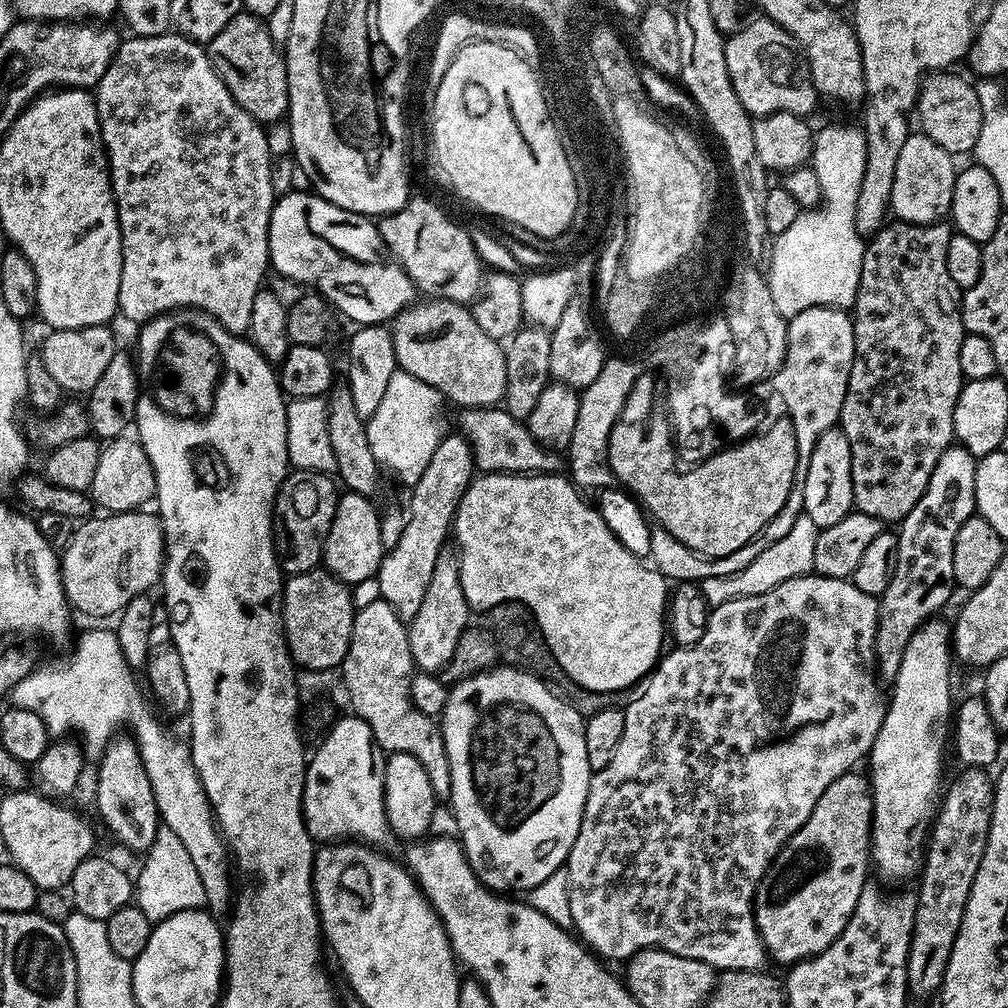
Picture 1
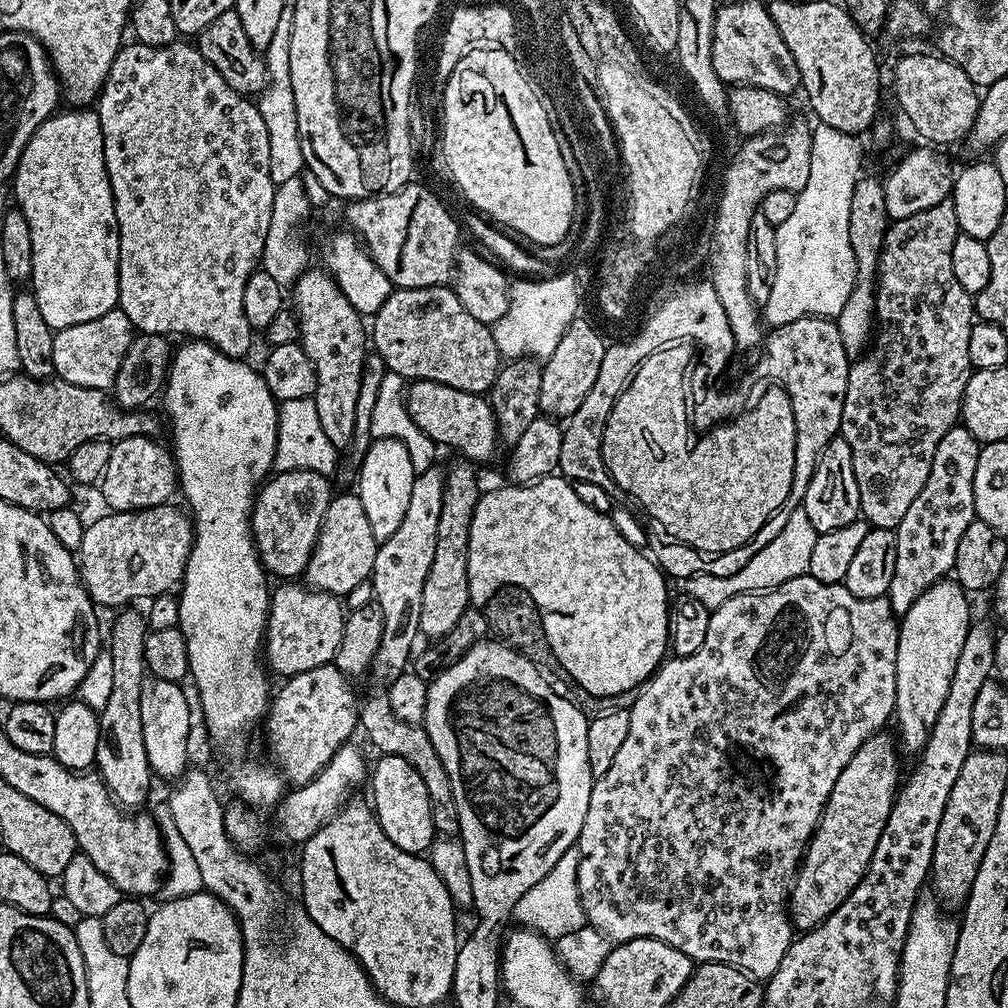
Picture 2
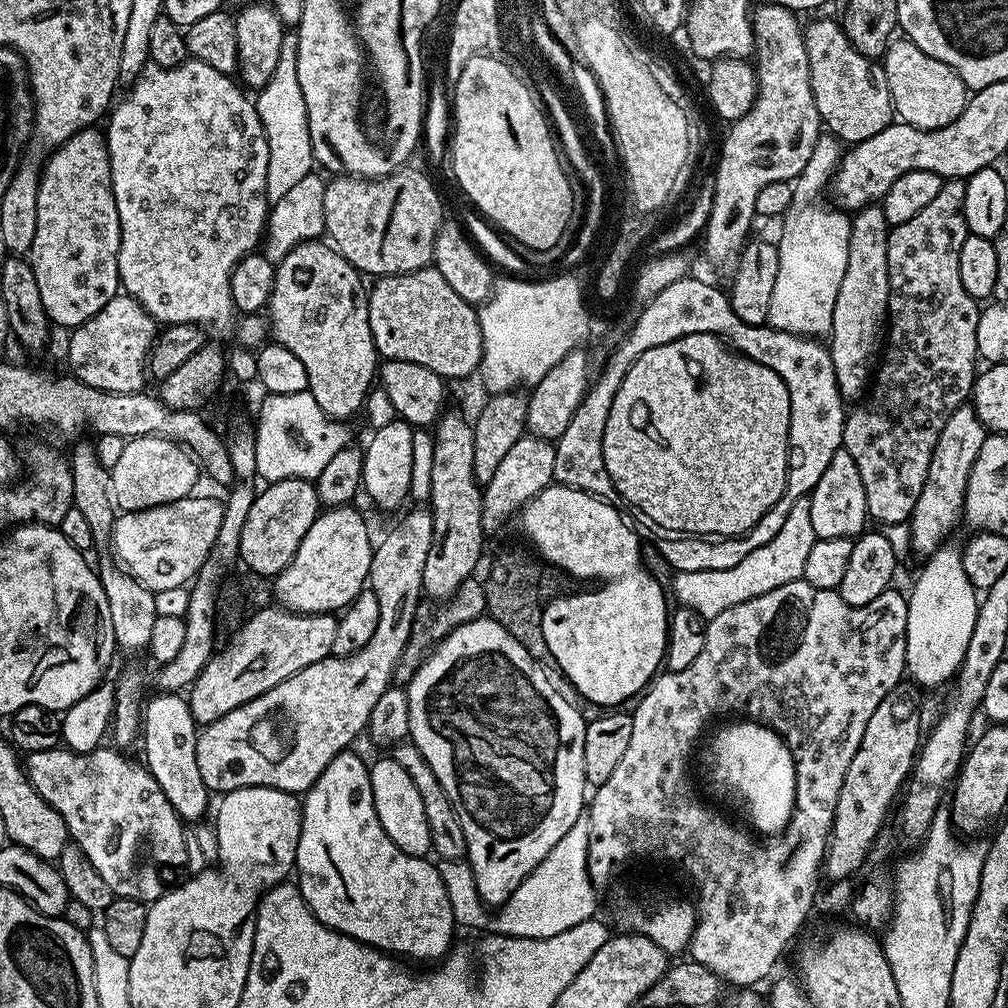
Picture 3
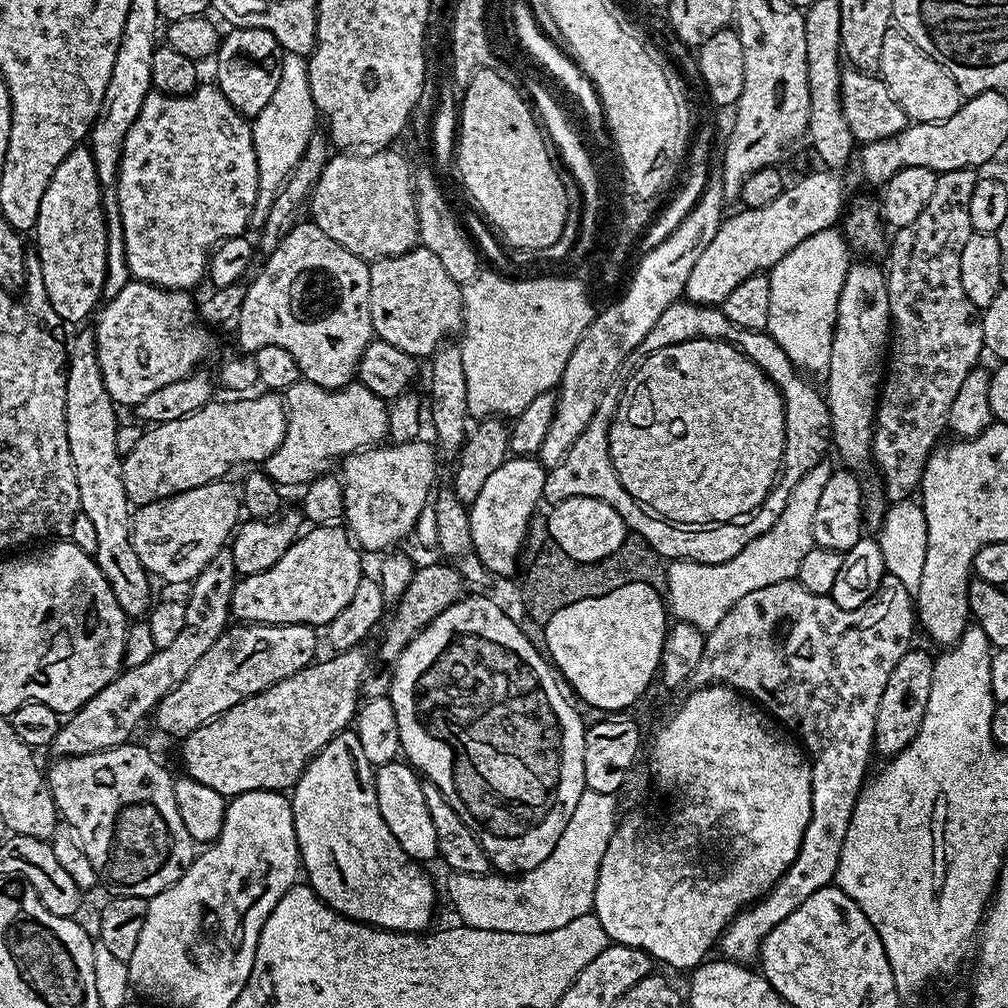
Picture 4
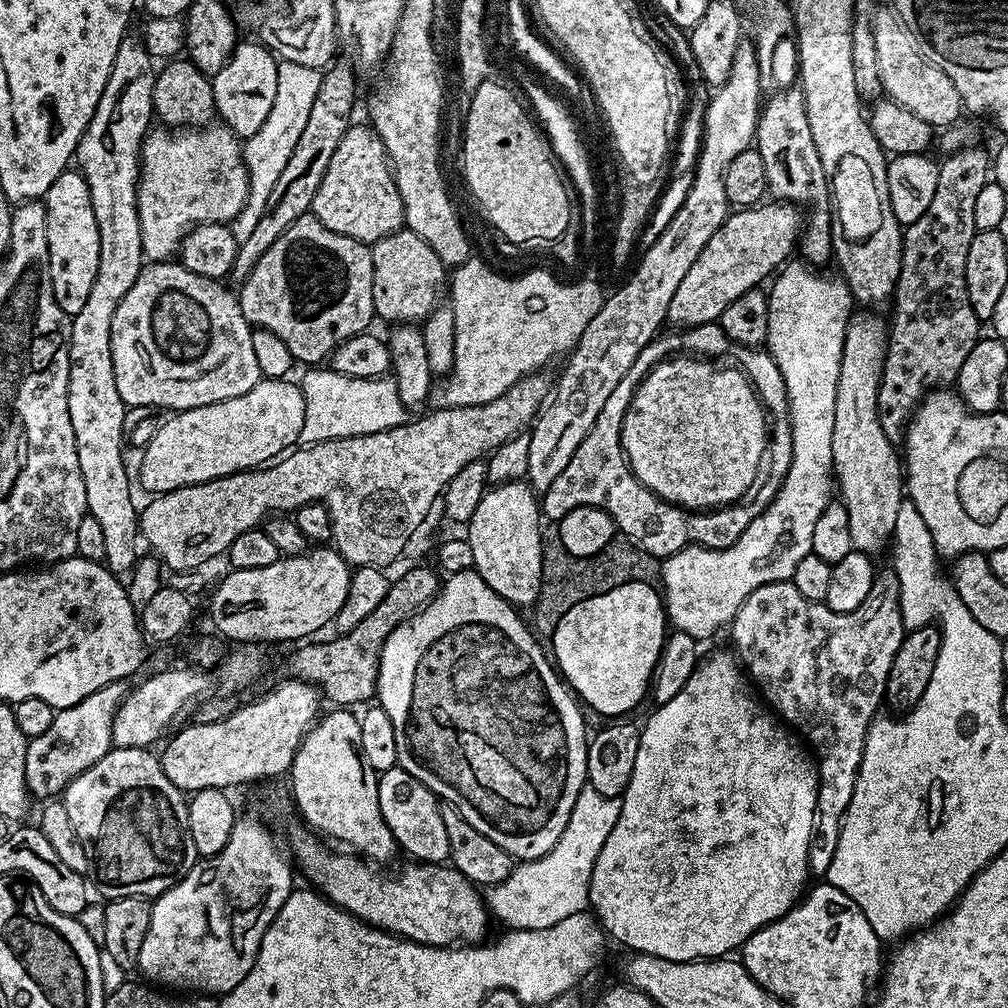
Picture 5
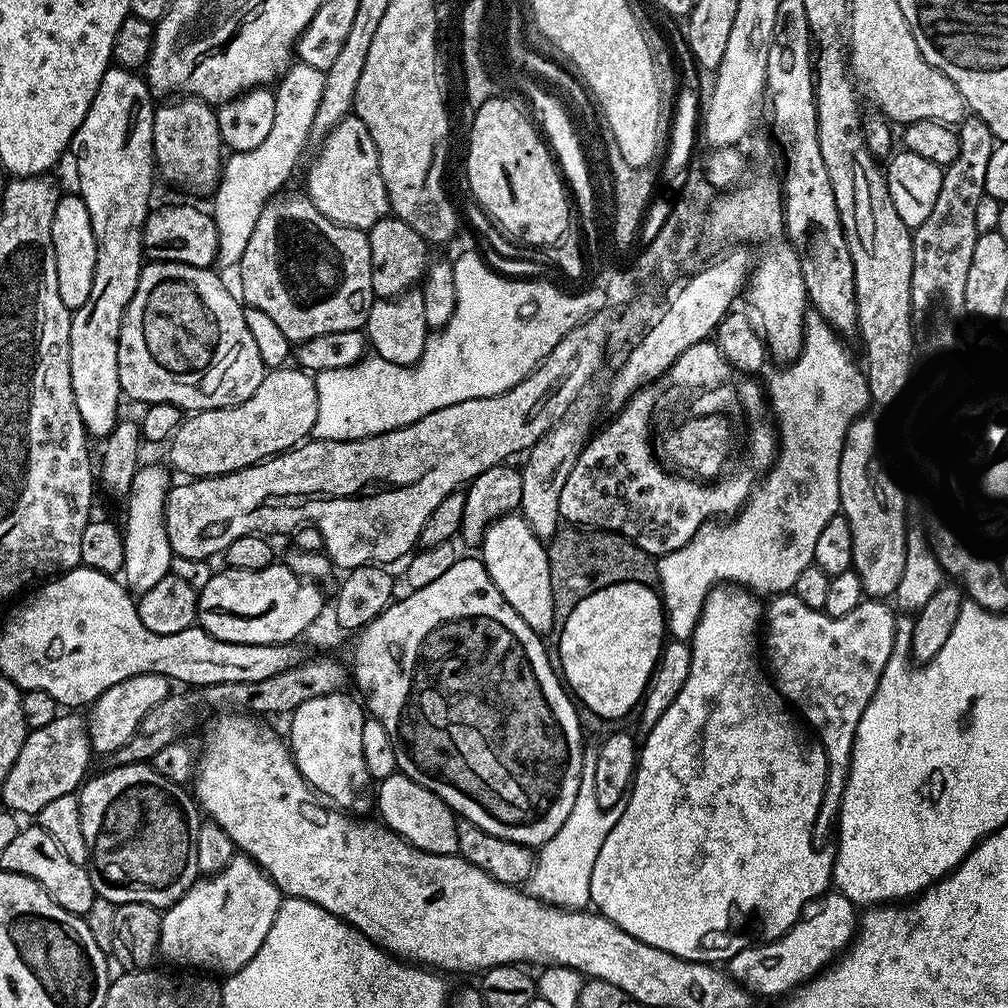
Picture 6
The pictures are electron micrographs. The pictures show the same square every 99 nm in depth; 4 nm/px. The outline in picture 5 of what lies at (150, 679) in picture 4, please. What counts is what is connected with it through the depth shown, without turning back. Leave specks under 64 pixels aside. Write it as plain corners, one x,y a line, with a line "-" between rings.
119,680
113,684
107,684
102,690
95,691
78,702
74,707
62,708
51,722
45,733
31,737
26,752
26,782
29,793
36,799
48,800
61,795
70,781
84,773
94,763
100,761
113,748
113,724
117,714
117,708
125,699
130,688
125,681

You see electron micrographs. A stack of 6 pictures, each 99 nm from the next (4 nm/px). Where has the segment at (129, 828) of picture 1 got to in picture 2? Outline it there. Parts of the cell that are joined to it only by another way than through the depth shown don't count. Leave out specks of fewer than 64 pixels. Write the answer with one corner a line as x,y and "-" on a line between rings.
124,610
120,617
112,624
112,633
106,636
106,655
114,662
114,687
110,690
110,698
106,698
106,706
99,709
100,737
98,738
97,756
94,763
105,786
108,787
108,795
125,810
136,810
139,804
147,805
148,791
152,788
154,773
150,762
146,758
146,741
142,738
142,682
146,675
144,666
144,639
150,630
147,619
136,612

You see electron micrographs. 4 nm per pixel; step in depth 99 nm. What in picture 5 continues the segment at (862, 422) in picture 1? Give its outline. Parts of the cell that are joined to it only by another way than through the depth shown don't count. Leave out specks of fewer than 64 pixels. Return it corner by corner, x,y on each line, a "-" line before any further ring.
976,147
959,148
939,161
938,190
934,190
930,206
926,206
918,222
903,229
902,270
898,274
896,295
891,305
888,352
884,356
884,372
880,376
876,403
882,430
886,438
893,442
905,439
908,423
929,392
955,381
958,370
962,370
962,362
966,362
966,354
974,350
982,336
982,321
970,306
970,294
966,294
966,254
970,254
970,242
974,242
978,231
974,222
974,201
978,198
978,190
982,190
982,186
990,180
990,152

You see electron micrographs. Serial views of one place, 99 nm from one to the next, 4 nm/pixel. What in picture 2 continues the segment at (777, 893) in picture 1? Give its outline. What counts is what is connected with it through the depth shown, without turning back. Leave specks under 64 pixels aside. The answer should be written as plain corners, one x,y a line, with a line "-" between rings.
884,730
874,733
870,738
866,738
866,742
862,742
862,746
858,750
854,750
854,758
850,758
850,762
846,762
846,770
842,770
842,774
838,774
838,782
834,782
834,790
830,790
830,798
822,810
820,821
814,830
814,834
810,839
808,839
808,846
804,850
804,858
800,861
796,869
794,883
790,889
790,895
788,897
790,919
797,929
807,930
810,928
817,928
817,926
821,924
827,916
834,914
834,910
838,910
838,906
842,906
842,902
846,902
850,890
854,890
854,886
858,886
862,874
866,874
866,870
870,866
870,858
874,854
874,846
878,846
878,838
882,838
882,830
886,826
886,818
890,818
890,810
894,806
897,791
902,783
902,772
900,776
900,756
896,753
898,744
893,737
892,741
886,733
887,731

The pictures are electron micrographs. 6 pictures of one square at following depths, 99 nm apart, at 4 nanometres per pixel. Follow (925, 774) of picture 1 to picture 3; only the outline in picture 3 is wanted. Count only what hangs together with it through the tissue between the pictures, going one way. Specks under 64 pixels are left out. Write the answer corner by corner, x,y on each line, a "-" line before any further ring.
940,547
923,561
924,569
908,596
904,666
911,683
924,690
947,685
955,677
976,621
978,590
962,570
961,549
948,547

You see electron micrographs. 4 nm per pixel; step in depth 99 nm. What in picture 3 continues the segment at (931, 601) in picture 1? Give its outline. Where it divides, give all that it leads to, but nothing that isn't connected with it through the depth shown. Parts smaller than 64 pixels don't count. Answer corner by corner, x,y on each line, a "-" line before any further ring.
964,403
961,408
954,410
954,414
950,414
950,418
946,418
946,426
942,426
942,434
938,434
938,442
930,458
930,470
926,470
926,482
922,486
922,494
918,494
918,502
914,502
910,521
911,551
917,552
920,558
933,556
947,541
944,539
956,520
958,524
963,517
970,470
978,458
978,450
982,450
985,435
984,424
971,403

